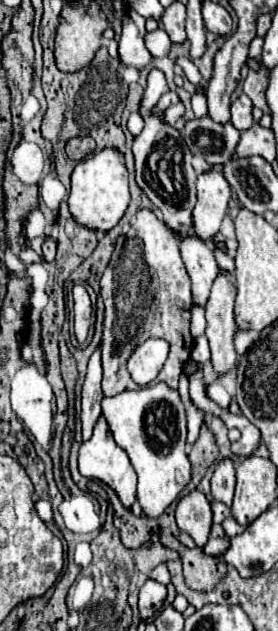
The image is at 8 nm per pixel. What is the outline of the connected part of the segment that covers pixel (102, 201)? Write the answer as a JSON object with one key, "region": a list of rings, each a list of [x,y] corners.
{"region":[[[103,148],[91,158],[81,160],[71,174],[71,194],[69,210],[79,224],[93,230],[111,230],[125,214],[131,202],[129,194],[129,172],[125,168],[125,158],[115,148]]]}

